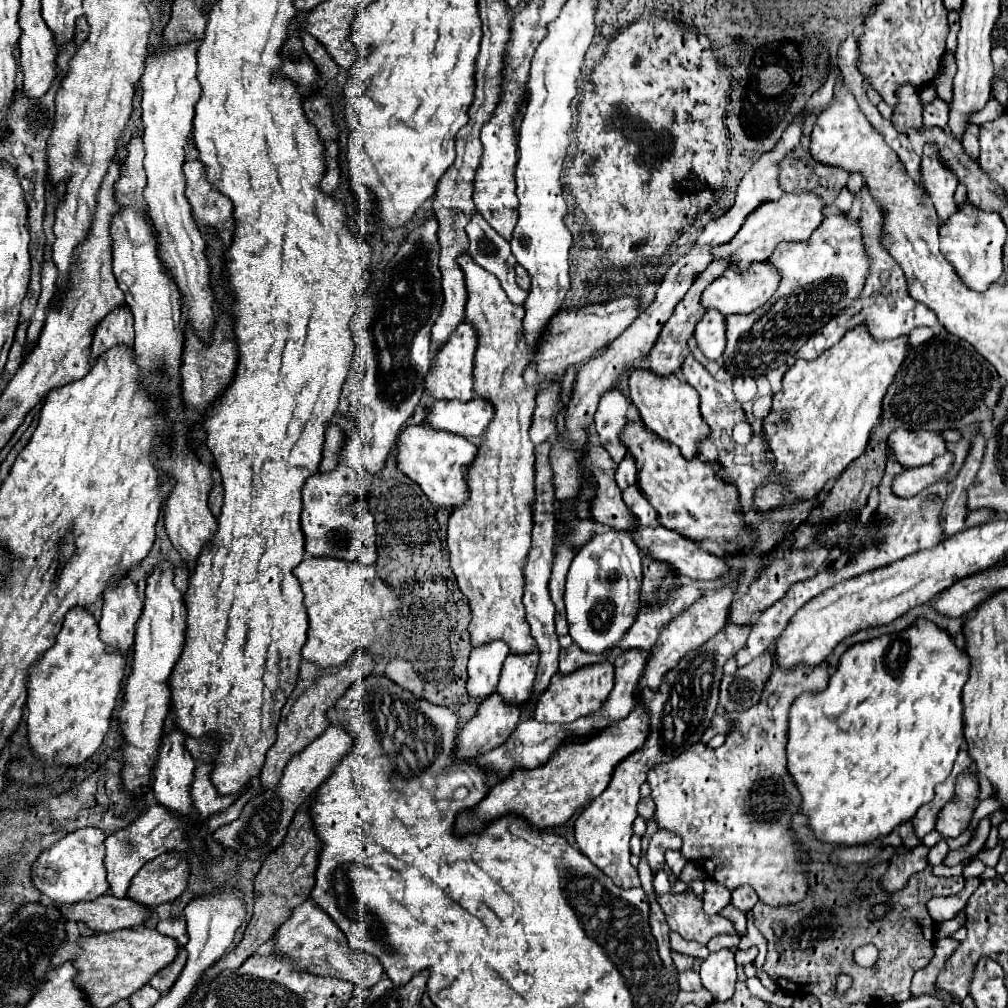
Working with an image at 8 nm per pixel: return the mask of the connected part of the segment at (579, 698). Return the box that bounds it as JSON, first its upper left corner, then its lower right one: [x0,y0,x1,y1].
[535,661,613,725]

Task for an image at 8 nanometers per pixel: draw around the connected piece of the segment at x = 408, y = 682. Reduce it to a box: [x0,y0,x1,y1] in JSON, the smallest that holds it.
[385,659,425,699]

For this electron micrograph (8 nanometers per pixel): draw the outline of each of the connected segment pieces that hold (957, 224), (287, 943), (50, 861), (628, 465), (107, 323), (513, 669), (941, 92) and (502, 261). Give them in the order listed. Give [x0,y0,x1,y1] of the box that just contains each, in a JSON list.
[[939,203,1007,291],[275,899,383,989],[31,827,109,905],[615,455,637,489],[93,305,133,359],[497,653,537,707],[933,53,957,101],[465,215,527,305]]

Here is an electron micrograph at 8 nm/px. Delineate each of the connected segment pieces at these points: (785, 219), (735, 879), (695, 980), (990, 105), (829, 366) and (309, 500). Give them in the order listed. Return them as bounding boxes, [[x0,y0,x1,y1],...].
[[713,191,825,271],[647,665,827,907],[679,971,703,991],[969,97,1005,125],[757,325,909,511],[301,465,377,565]]

